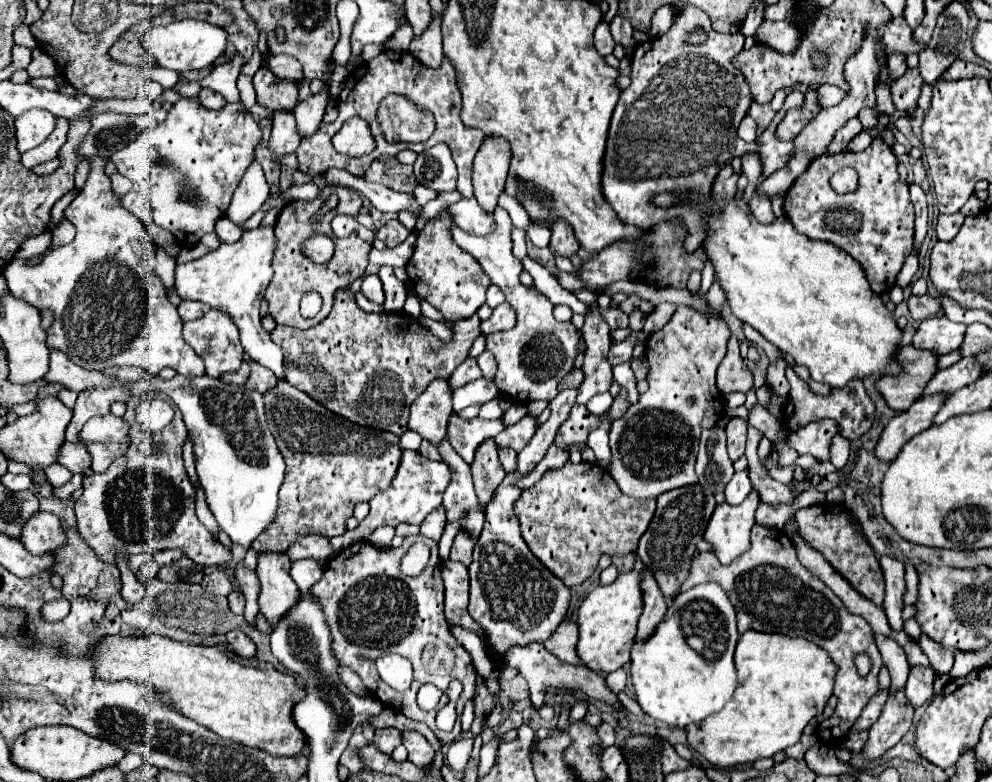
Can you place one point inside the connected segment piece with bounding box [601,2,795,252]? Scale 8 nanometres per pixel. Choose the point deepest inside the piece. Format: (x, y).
(675, 127)

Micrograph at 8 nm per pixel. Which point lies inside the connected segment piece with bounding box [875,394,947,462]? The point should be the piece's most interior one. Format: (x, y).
(901, 428)

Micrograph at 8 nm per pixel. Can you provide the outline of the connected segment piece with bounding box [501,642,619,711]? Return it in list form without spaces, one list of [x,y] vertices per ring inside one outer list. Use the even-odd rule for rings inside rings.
[[[537,642],[535,644],[527,644],[525,648],[521,648],[521,646],[511,648],[511,652],[507,652],[505,660],[501,662],[501,668],[517,668],[521,672],[521,676],[529,684],[531,702],[533,702],[533,706],[537,711],[542,707],[542,700],[545,698],[549,688],[577,690],[577,692],[583,692],[591,700],[601,700],[605,704],[619,704],[617,696],[605,686],[605,680],[599,674],[587,670],[585,666],[571,666],[571,664],[565,664],[565,662],[557,660],[551,652],[547,652],[543,648],[543,644],[537,644]]]

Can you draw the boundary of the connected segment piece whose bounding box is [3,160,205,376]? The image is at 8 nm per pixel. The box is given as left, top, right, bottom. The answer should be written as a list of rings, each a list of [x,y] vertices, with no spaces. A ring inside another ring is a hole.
[[[95,162],[85,188],[67,206],[65,218],[77,228],[73,242],[45,254],[37,266],[27,266],[23,260],[11,260],[3,276],[15,296],[43,310],[51,308],[55,320],[47,330],[47,346],[63,350],[75,364],[103,370],[107,366],[139,366],[155,376],[161,368],[171,366],[183,376],[203,376],[203,360],[183,340],[183,322],[177,308],[169,302],[159,276],[155,274],[155,244],[147,236],[143,224],[127,212],[111,188],[105,174],[105,162]]]

